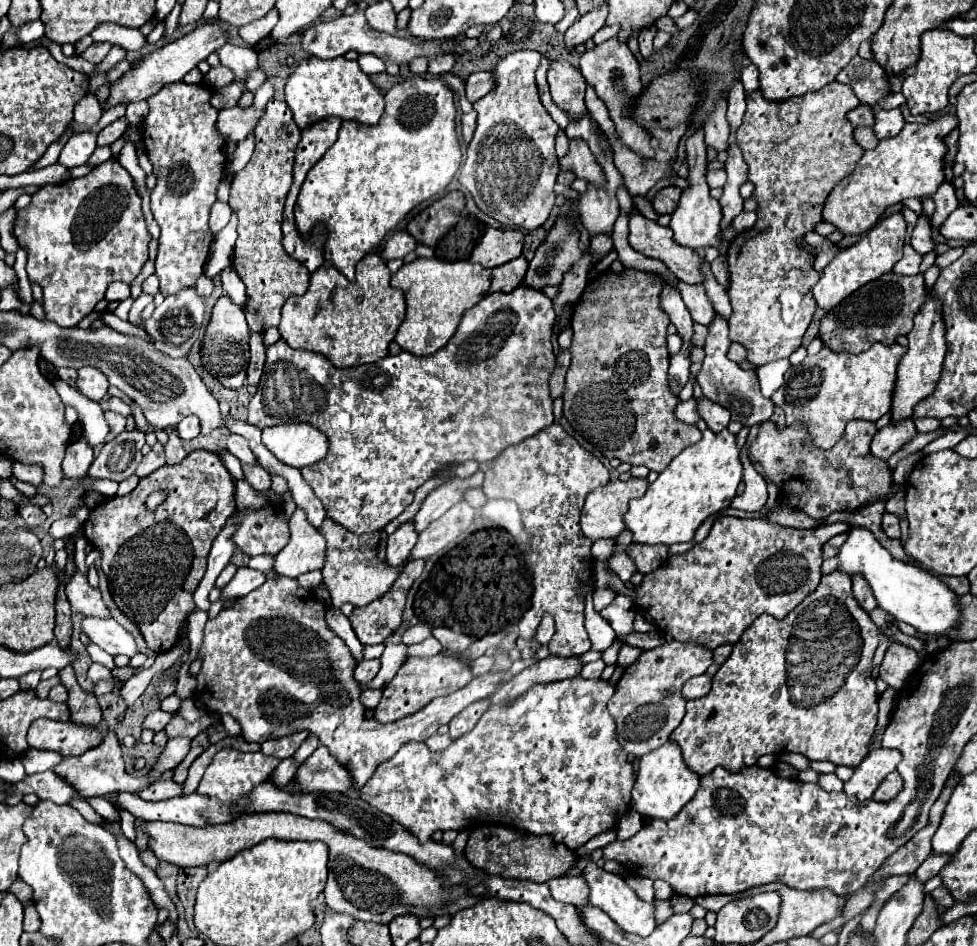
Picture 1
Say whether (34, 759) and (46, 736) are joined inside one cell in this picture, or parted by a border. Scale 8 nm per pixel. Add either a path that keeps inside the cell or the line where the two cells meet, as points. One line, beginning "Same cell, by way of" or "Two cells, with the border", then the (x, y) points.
Two cells, with the border (30, 747), (36, 748), (37, 750), (41, 751), (55, 751), (59, 754), (63, 754), (64, 757)

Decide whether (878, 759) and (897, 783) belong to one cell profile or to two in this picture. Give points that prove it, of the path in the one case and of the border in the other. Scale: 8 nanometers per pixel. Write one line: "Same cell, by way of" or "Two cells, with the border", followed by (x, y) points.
Two cells, with the border (872, 799), (875, 790), (877, 790), (877, 788), (879, 787), (879, 784), (881, 784), (881, 782), (891, 772), (896, 771)

